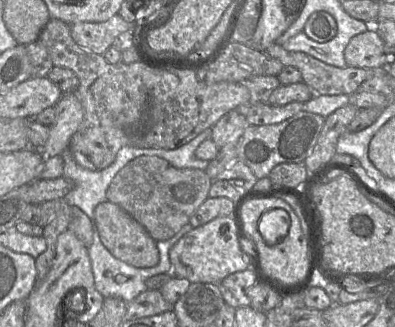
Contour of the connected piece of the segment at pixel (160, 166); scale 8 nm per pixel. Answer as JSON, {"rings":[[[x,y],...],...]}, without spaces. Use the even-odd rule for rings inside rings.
{"rings":[[[151,155],[136,157],[112,179],[106,198],[129,213],[157,241],[173,237],[209,197],[212,180],[204,170],[175,168],[166,160]]]}

